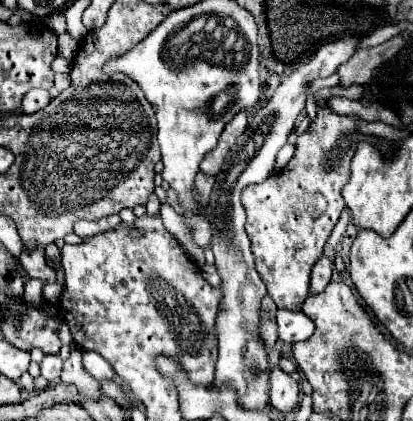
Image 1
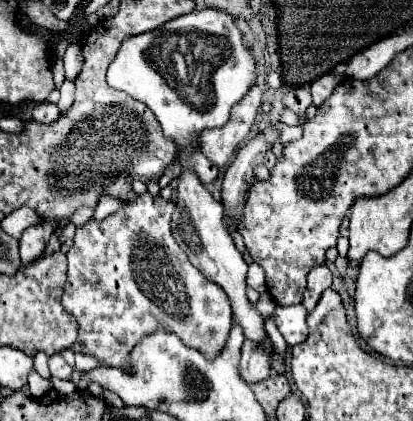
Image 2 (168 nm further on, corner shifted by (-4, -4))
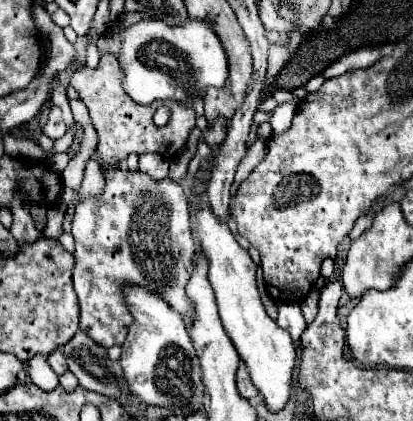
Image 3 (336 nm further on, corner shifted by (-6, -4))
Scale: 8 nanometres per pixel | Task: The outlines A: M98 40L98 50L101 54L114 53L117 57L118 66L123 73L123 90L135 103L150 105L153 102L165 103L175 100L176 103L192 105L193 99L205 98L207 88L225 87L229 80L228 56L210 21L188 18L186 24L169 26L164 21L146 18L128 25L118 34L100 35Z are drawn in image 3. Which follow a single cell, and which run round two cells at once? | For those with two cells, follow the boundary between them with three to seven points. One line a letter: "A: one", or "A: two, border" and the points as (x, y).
A: one

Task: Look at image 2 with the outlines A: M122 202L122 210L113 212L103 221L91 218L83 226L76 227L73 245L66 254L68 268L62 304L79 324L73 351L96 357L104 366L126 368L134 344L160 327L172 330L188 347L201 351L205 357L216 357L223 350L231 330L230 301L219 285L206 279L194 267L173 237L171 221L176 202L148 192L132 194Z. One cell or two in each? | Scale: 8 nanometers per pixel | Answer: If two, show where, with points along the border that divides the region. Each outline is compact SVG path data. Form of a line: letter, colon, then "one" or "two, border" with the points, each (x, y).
A: one

